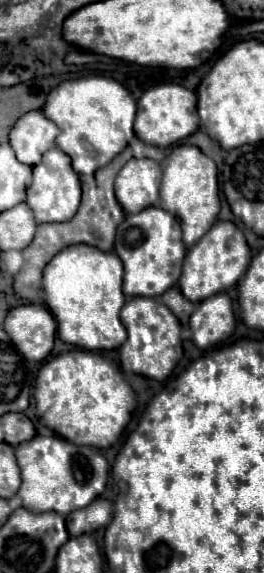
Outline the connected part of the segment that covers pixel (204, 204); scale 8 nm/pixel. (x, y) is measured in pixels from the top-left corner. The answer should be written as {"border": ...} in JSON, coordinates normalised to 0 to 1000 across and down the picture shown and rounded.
{"border":[[[693,251],[655,258],[655,265],[625,279],[602,342],[610,342],[610,363],[670,377],[693,398],[693,422],[708,429],[731,429],[814,391],[822,373],[837,366],[814,283],[792,272],[777,272],[746,255]]]}

